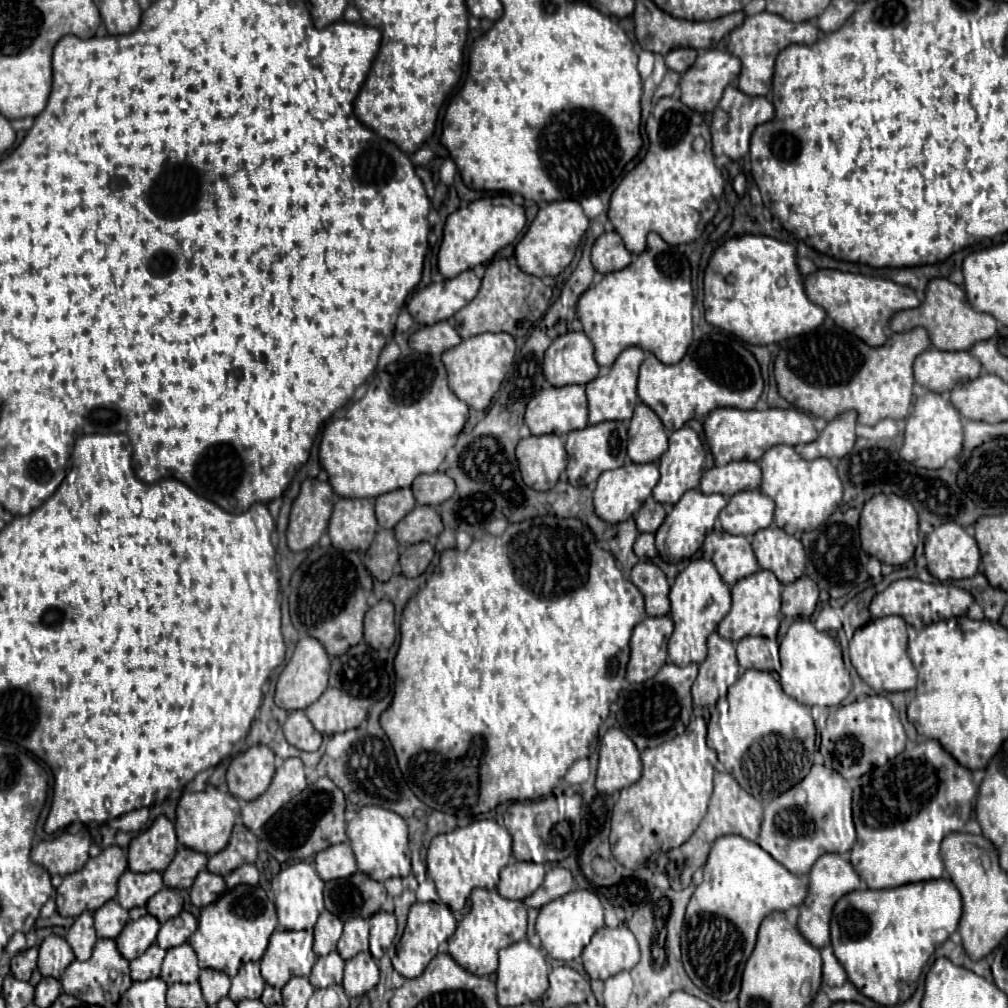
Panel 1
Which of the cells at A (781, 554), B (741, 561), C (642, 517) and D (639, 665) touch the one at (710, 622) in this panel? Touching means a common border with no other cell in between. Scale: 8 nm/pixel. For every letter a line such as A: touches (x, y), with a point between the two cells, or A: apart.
A: apart
B: touches (716, 570)
C: apart
D: touches (670, 636)

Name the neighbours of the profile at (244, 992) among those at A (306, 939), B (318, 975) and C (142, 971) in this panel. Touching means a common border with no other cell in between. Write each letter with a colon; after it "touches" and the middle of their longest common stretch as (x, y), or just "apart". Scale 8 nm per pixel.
A: touches (261, 975)
B: apart
C: apart

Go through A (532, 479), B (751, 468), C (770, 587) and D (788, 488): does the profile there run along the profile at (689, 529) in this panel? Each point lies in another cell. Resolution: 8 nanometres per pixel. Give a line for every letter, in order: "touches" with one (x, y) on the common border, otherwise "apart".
A: apart
B: touches (712, 493)
C: apart
D: apart

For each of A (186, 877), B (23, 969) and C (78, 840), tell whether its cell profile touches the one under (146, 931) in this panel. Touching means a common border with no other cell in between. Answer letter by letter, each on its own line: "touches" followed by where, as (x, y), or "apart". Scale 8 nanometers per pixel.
A: apart
B: apart
C: apart

